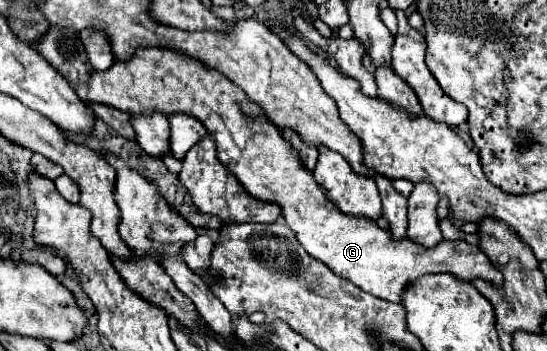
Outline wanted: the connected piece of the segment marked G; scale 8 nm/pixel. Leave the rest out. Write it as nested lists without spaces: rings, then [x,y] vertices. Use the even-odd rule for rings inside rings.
[[[54,24],[48,28],[46,36],[34,40],[34,46],[38,52],[42,52],[46,60],[50,60],[50,64],[54,64],[54,68],[58,68],[66,76],[70,86],[84,102],[100,102],[128,114],[136,112],[152,114],[158,110],[162,114],[186,112],[196,116],[206,126],[206,130],[214,134],[218,160],[222,160],[222,164],[226,164],[230,172],[238,176],[244,188],[258,200],[270,200],[280,204],[286,216],[286,224],[292,228],[292,232],[296,234],[298,242],[306,248],[306,252],[312,258],[324,262],[334,274],[350,280],[368,294],[388,302],[400,302],[404,286],[430,272],[450,272],[462,280],[482,278],[496,286],[502,284],[502,274],[490,264],[490,260],[486,258],[486,254],[482,254],[478,246],[472,246],[464,240],[442,240],[434,248],[418,248],[418,244],[414,244],[414,240],[406,240],[406,236],[402,240],[394,240],[394,236],[390,236],[390,230],[380,228],[374,220],[344,214],[340,208],[336,208],[334,202],[330,202],[326,190],[320,184],[316,184],[314,174],[302,164],[298,152],[294,152],[290,142],[284,140],[278,128],[274,128],[270,120],[266,120],[266,116],[262,116],[262,112],[258,112],[258,108],[254,108],[254,104],[246,100],[246,94],[236,84],[230,84],[230,80],[226,80],[220,72],[214,72],[214,68],[206,68],[206,64],[198,64],[198,60],[182,56],[182,52],[162,52],[160,48],[142,48],[142,52],[134,52],[130,60],[116,58],[116,62],[106,72],[98,72],[90,68],[80,34],[70,32],[70,28],[54,28]]]

